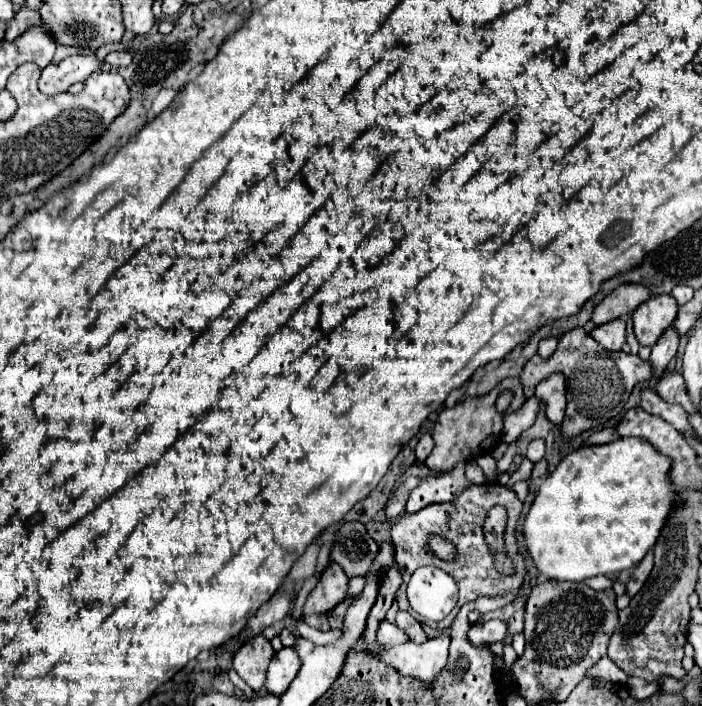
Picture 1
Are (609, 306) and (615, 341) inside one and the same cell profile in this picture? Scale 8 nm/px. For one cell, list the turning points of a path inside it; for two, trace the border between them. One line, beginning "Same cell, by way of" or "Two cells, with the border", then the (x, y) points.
Two cells, with the border (589, 330), (601, 327), (603, 324), (608, 324), (613, 320), (626, 318)

